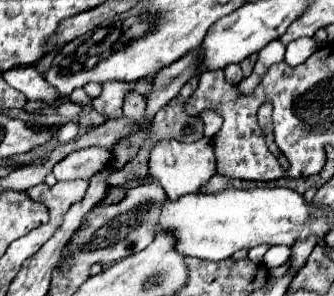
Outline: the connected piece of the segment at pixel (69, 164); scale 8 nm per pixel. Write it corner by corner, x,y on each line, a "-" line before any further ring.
82,148
66,156
54,166
54,176
58,180
90,180
94,174
108,170
114,162
114,152
110,148

